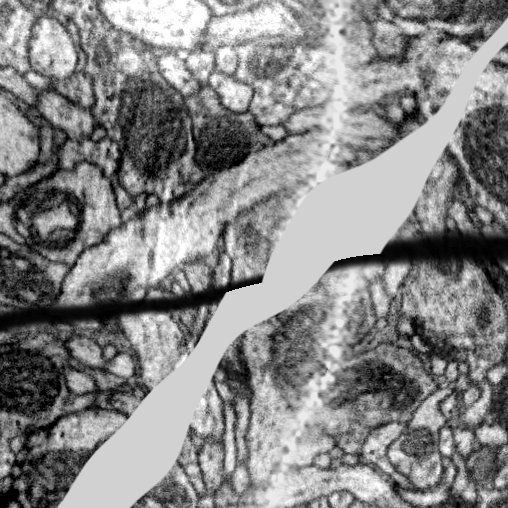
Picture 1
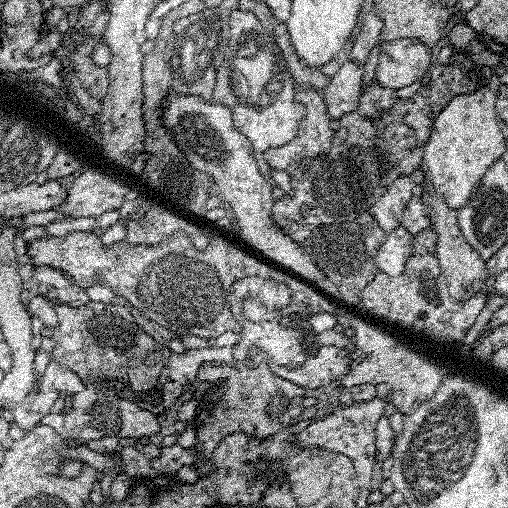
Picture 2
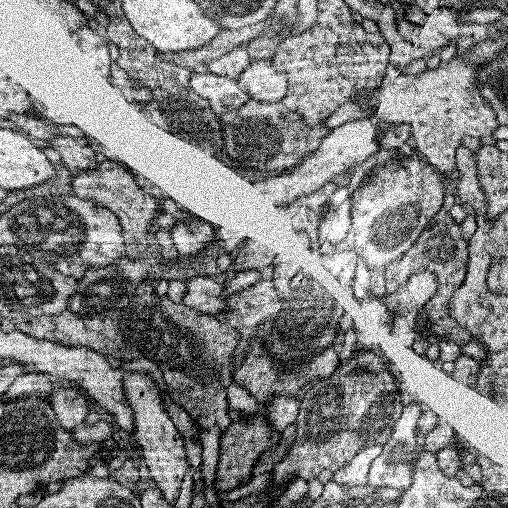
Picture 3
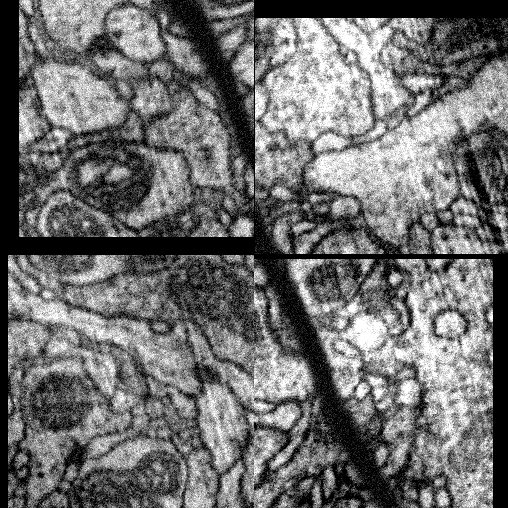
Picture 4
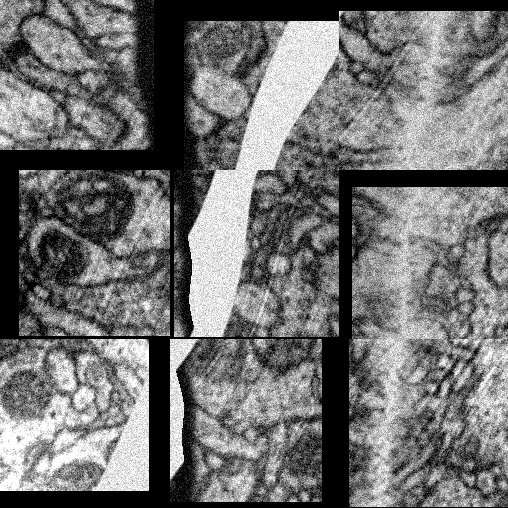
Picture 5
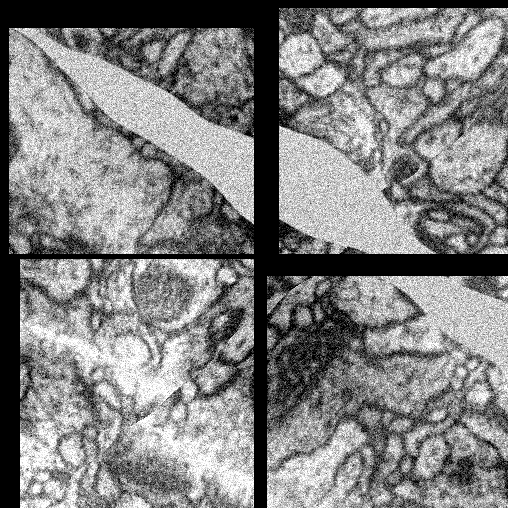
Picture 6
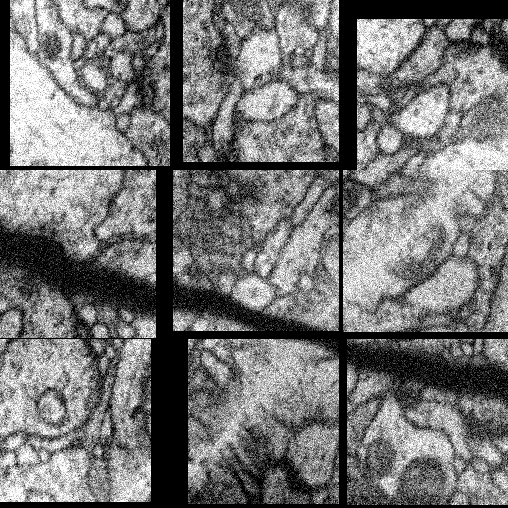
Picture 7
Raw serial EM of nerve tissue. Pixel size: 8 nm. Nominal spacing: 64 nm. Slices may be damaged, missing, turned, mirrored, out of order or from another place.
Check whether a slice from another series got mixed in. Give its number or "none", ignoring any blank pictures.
none

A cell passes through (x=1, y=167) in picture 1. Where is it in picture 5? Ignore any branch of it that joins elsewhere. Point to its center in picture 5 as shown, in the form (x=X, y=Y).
(x=23, y=111)

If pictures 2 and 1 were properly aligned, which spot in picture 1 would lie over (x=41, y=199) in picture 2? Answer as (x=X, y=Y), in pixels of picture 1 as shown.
(x=209, y=480)

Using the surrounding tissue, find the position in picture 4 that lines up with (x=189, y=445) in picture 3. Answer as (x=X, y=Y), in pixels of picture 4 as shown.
(x=243, y=394)

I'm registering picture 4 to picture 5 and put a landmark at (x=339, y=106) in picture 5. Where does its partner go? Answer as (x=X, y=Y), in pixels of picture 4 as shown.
(x=331, y=94)

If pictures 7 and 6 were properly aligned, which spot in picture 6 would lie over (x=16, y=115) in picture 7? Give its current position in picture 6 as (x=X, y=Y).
(x=33, y=132)

